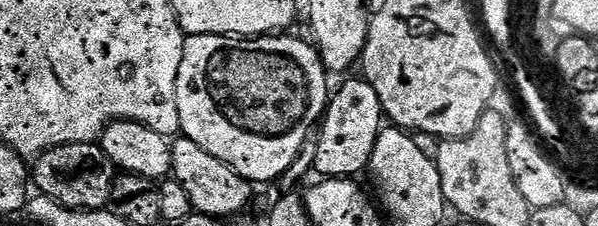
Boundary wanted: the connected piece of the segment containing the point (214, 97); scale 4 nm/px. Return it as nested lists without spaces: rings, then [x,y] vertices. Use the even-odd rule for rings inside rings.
[[[276,33],[273,35],[257,35],[254,37],[236,37],[234,35],[189,35],[183,41],[183,56],[181,57],[181,69],[177,69],[177,113],[179,114],[179,129],[182,138],[189,141],[197,141],[205,153],[217,157],[225,165],[229,165],[252,185],[267,183],[278,175],[283,175],[295,163],[295,158],[303,151],[307,138],[312,138],[317,124],[322,120],[323,113],[329,102],[329,90],[327,91],[327,79],[329,73],[323,68],[323,62],[318,50],[310,42],[298,39],[292,33]]]

